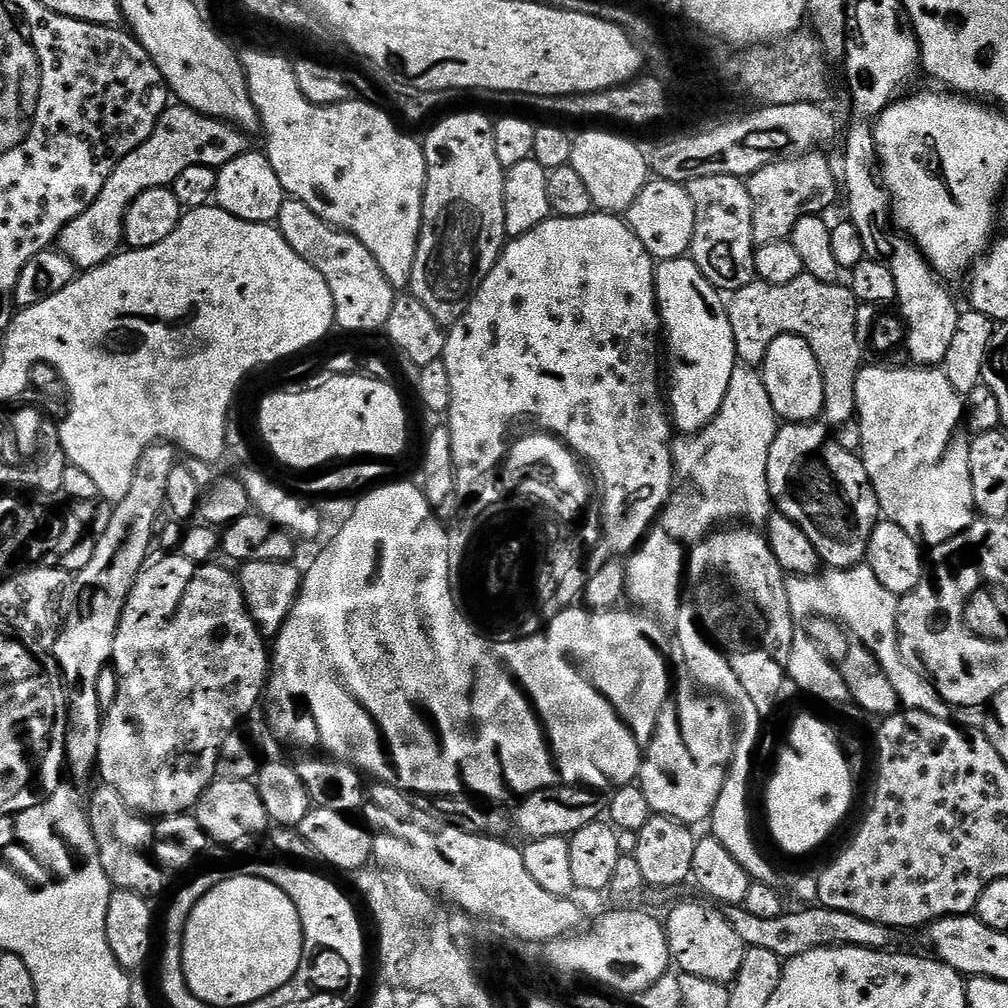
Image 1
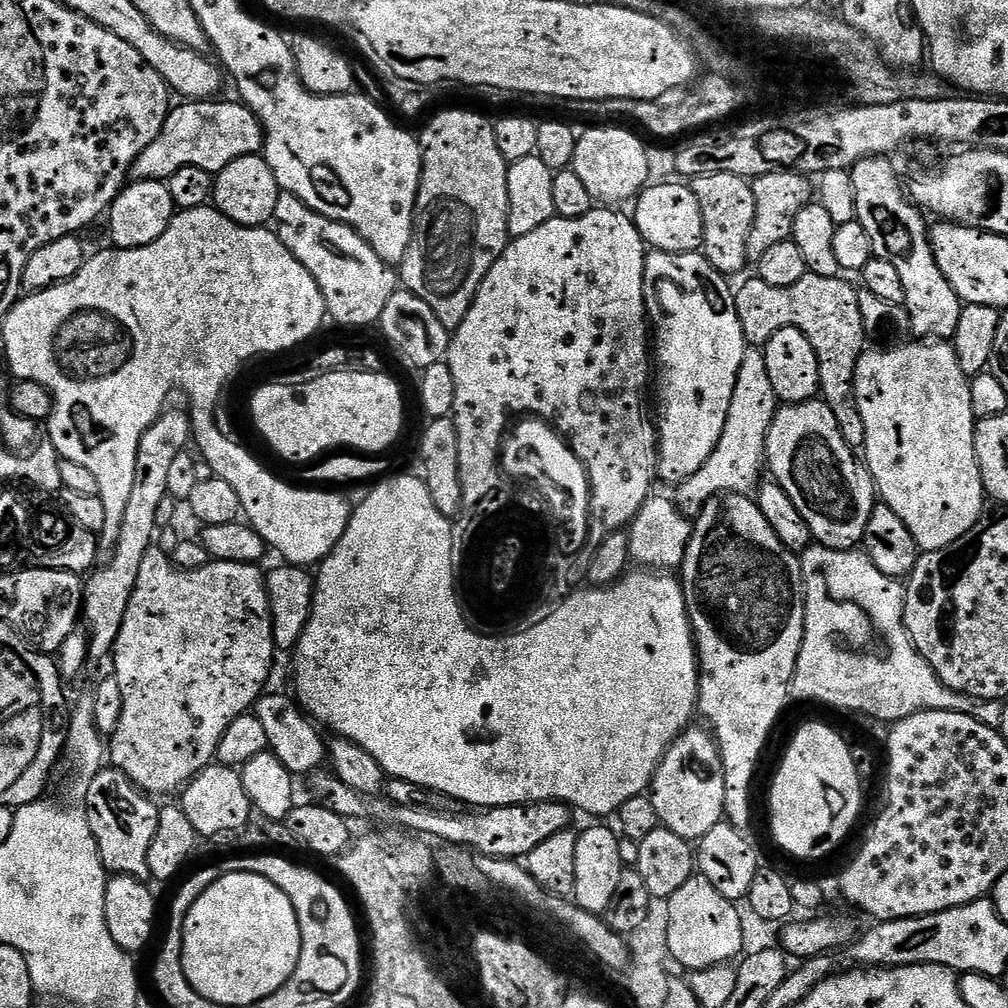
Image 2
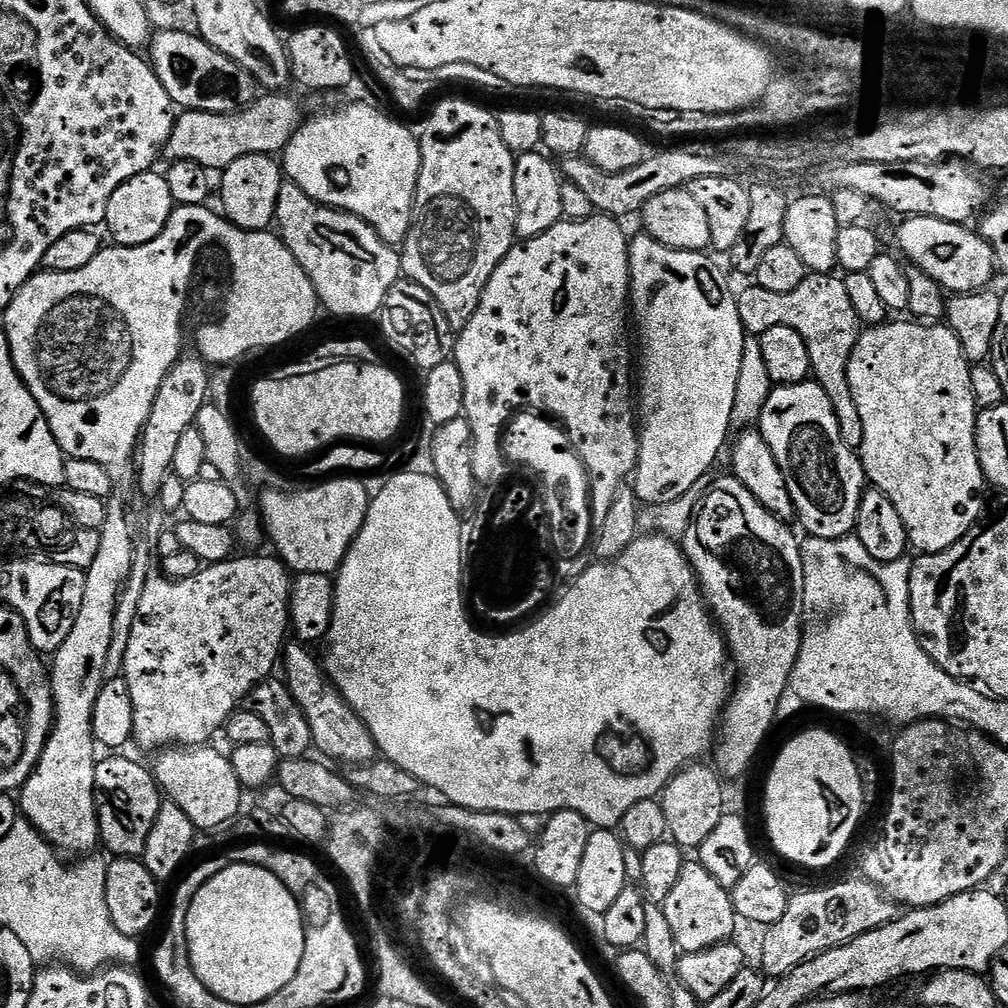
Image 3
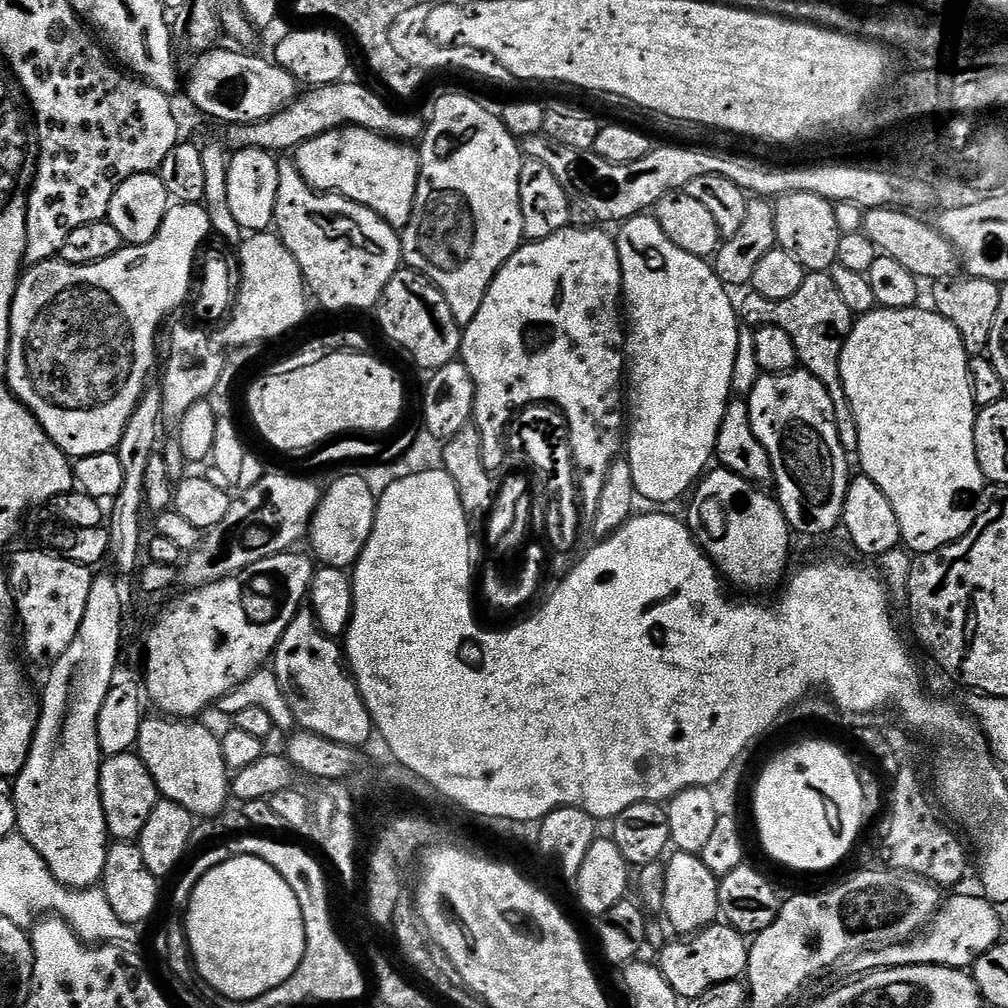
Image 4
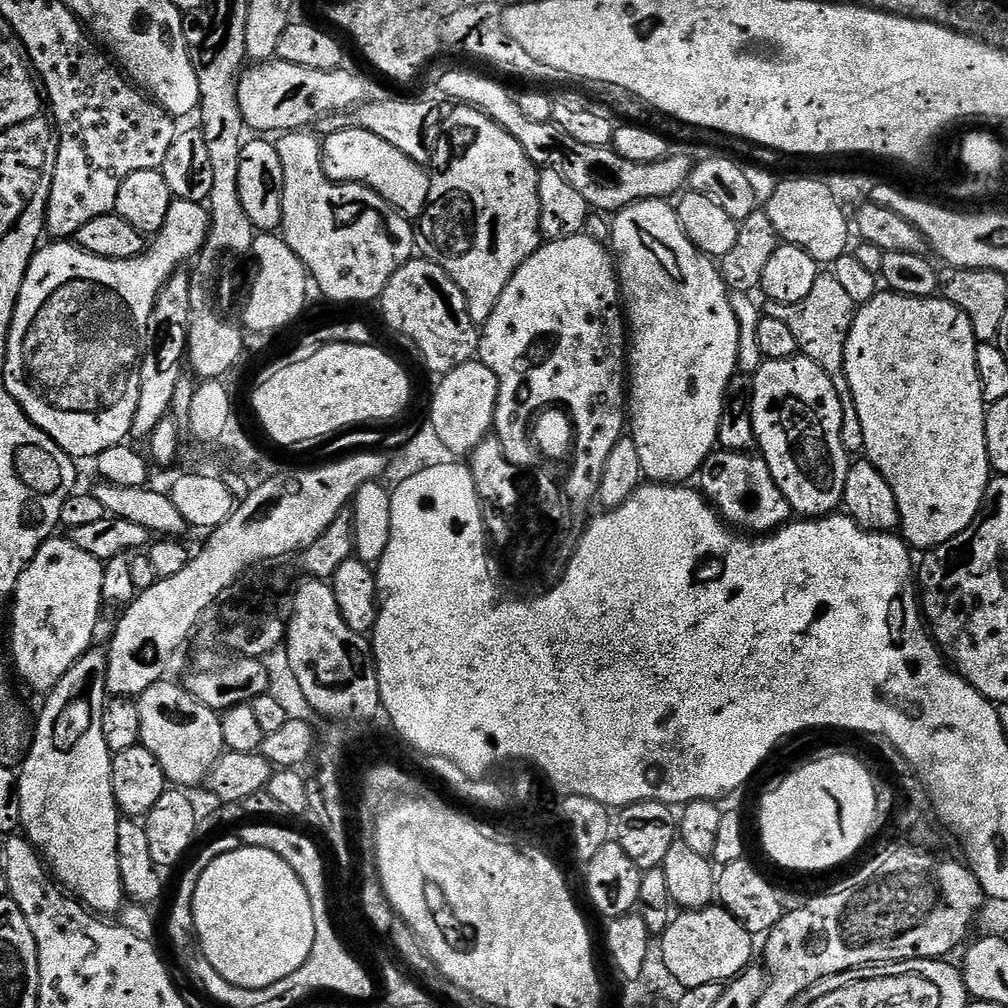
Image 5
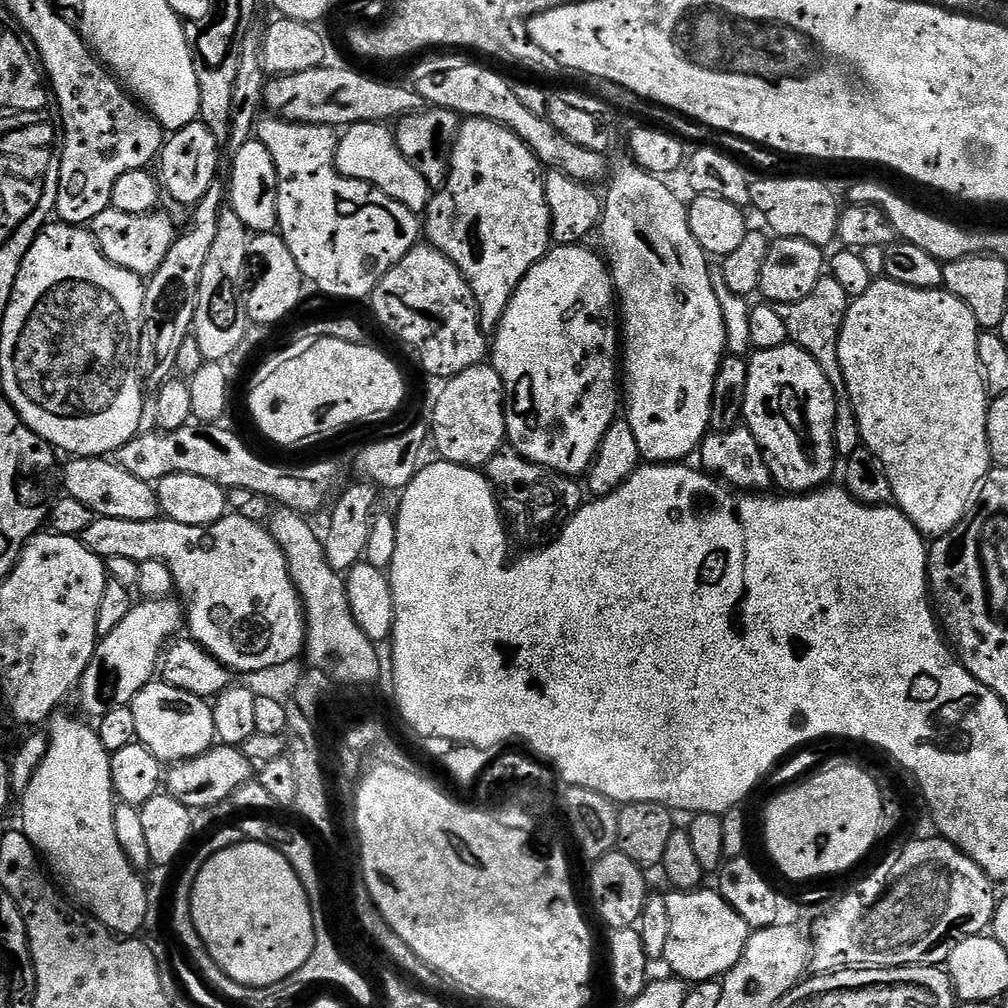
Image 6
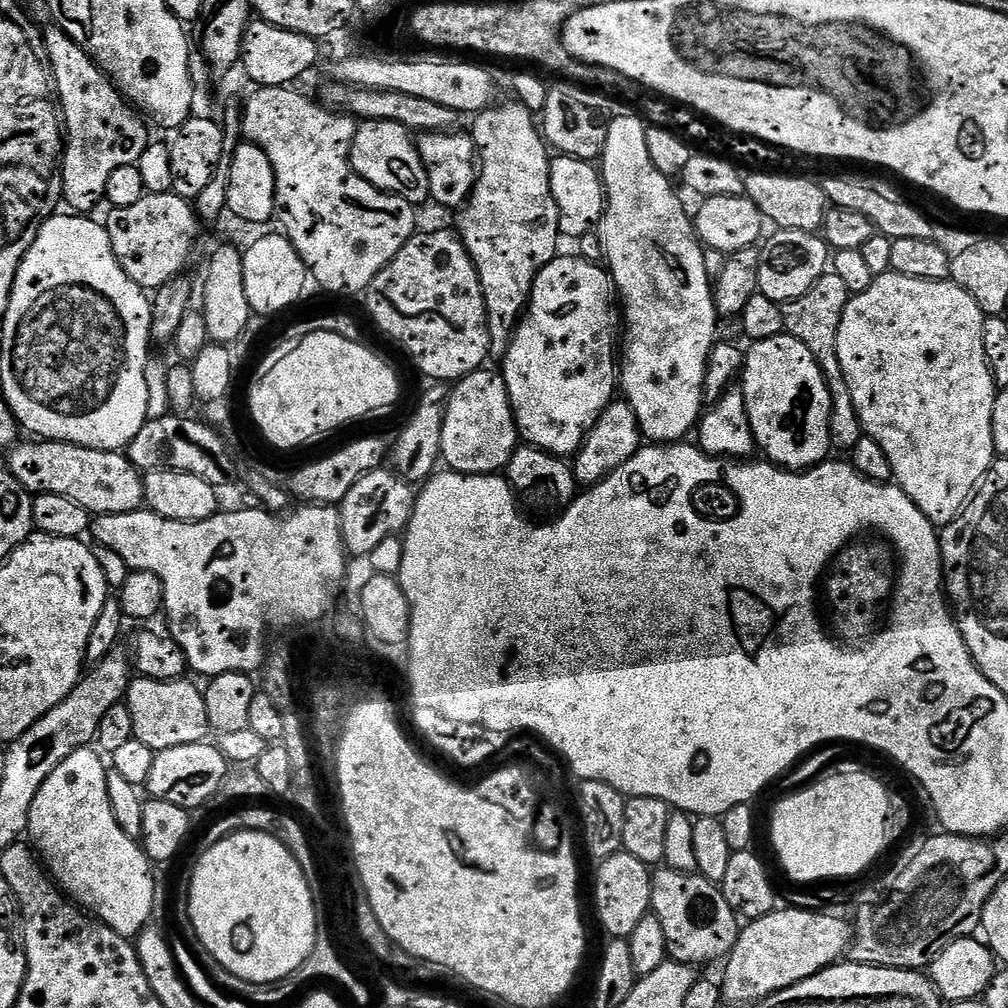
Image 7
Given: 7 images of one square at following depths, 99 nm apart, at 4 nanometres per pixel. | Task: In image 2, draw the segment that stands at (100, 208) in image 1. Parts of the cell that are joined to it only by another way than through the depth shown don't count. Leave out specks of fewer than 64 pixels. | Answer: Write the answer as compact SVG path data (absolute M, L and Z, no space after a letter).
M223 100L180 102L177 108L175 105L162 126L162 134L138 154L131 179L167 182L174 170L182 170L182 166L198 166L215 174L238 158L257 155L264 146L264 127L259 118L243 102Z

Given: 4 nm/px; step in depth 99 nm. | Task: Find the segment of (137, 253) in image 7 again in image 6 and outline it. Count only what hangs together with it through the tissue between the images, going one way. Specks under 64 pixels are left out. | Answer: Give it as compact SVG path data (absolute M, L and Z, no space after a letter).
M107 208L94 218L90 225L92 237L100 248L100 253L114 266L122 266L122 270L130 270L135 276L147 278L153 276L162 266L166 254L170 254L170 246L176 240L178 228L161 210L153 210L146 214L122 214L117 208Z

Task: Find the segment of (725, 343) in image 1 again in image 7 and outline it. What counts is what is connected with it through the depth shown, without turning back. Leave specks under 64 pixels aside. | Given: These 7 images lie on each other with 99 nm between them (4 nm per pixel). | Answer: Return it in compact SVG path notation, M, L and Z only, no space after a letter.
M639 115L636 116L608 120L602 157L606 199L598 231L604 247L606 268L618 293L619 307L620 304L624 307L622 351L618 356L618 384L623 399L628 401L634 414L638 414L645 441L671 444L683 441L687 437L684 435L697 427L705 407L706 362L712 345L718 340L716 298L713 281L703 261L705 249L697 237L693 217L676 197L673 181L663 176L654 162L650 162L650 150L646 150L646 124Z

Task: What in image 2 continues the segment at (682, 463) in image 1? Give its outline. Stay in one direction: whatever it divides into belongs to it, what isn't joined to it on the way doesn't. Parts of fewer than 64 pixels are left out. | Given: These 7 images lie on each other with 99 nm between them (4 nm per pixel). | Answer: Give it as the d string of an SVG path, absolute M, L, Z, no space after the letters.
M745 347L742 366L738 370L738 378L734 386L734 398L730 398L730 414L726 418L722 438L719 439L715 450L711 452L710 458L690 478L681 481L674 493L675 505L682 515L694 518L699 515L705 503L716 495L724 495L726 492L738 493L740 495L751 495L759 487L766 458L765 438L772 420L776 417L778 401L774 394L774 386L770 383L770 373L766 370L766 358L763 347Z

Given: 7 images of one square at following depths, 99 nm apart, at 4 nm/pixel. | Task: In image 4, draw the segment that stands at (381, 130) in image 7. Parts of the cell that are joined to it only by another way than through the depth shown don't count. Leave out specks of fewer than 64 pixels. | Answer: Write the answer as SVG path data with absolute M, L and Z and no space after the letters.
M339 128L318 138L310 138L295 149L294 159L302 178L317 192L335 192L338 196L350 198L374 210L374 214L397 230L402 230L410 222L420 177L420 158L415 147L399 140L389 140L387 136L379 136L365 128Z

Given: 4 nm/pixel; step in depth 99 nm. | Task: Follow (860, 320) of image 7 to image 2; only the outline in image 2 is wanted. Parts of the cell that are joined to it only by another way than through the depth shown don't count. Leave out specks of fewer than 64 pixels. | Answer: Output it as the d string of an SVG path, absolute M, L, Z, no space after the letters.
M912 343L916 344L888 348L885 352L866 350L860 355L856 401L866 426L862 460L876 483L879 499L906 522L917 549L933 552L950 546L980 521L986 511L986 497L974 450L977 418L970 410L970 377L958 366L951 343Z

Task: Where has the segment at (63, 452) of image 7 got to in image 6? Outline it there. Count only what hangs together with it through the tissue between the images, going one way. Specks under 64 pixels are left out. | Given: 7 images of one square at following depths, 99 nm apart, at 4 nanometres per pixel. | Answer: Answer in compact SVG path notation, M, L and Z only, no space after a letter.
M77 456L64 468L64 489L67 495L78 498L82 506L90 506L97 517L126 518L130 522L155 520L161 515L160 499L149 481L130 474L115 459L102 456Z

